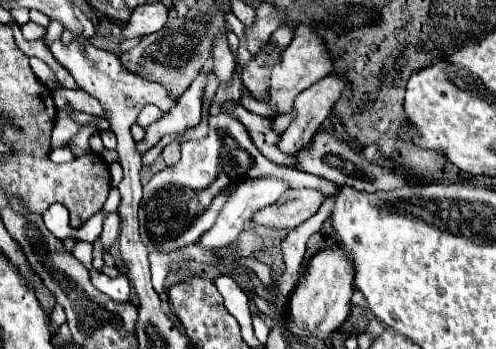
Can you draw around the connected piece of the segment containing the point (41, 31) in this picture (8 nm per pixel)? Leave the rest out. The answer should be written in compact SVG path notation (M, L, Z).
M28 22L22 26L22 34L26 40L40 40L44 34L46 34L46 28L34 24L34 22Z

